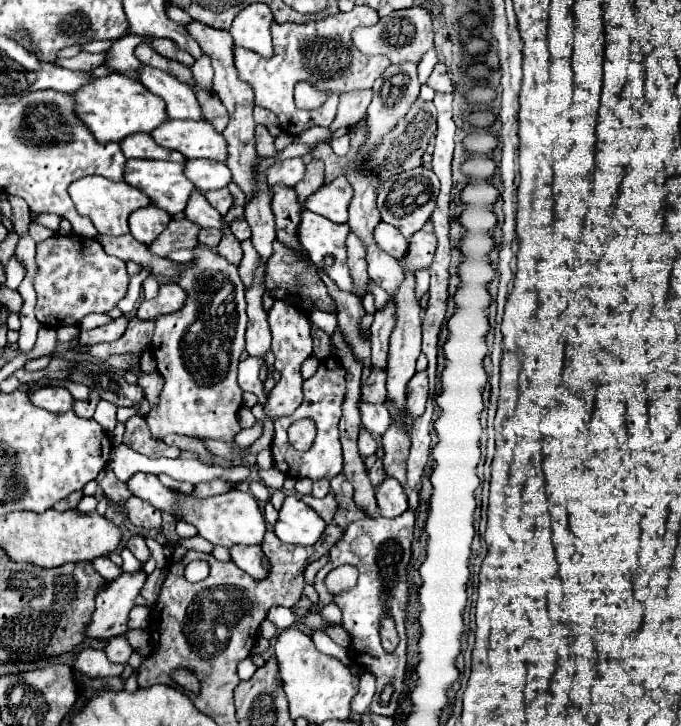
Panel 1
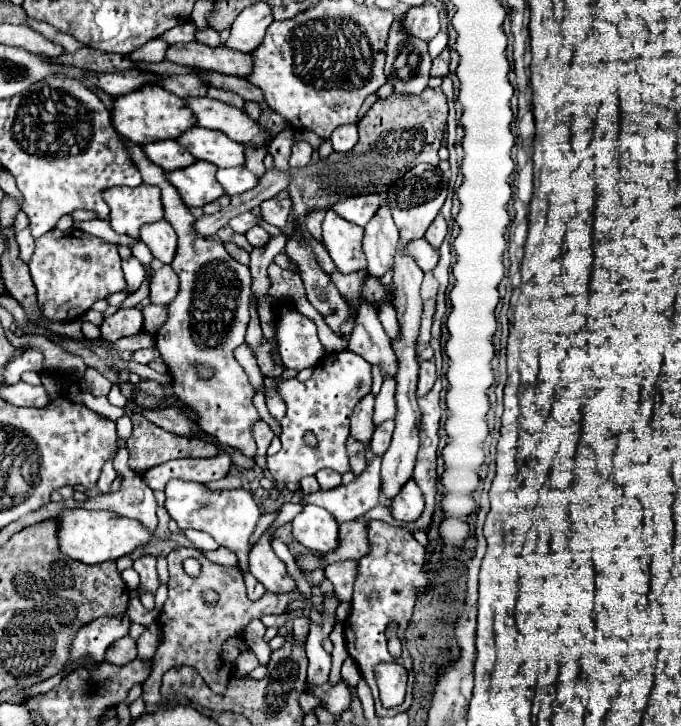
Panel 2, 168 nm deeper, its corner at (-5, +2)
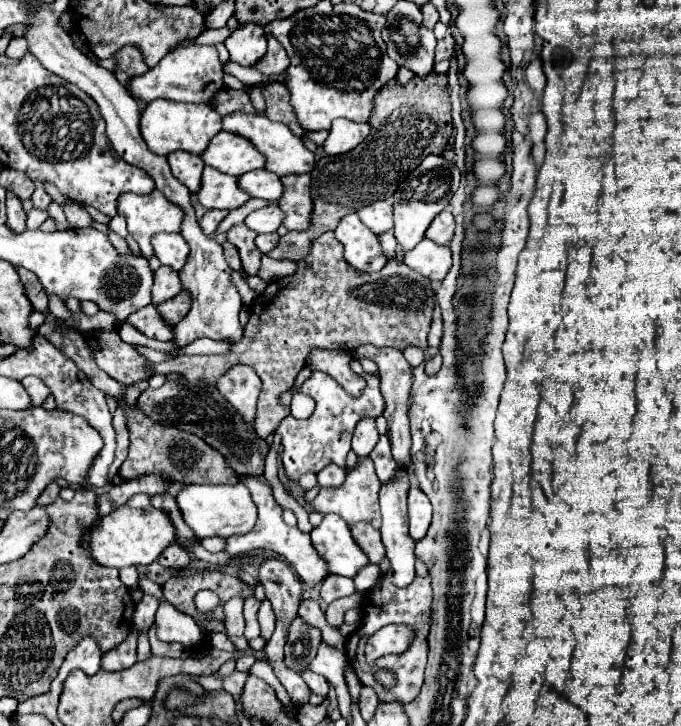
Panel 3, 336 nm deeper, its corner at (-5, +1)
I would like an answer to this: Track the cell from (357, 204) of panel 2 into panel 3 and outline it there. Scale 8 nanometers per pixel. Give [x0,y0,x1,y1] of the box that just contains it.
[358,199,392,233]

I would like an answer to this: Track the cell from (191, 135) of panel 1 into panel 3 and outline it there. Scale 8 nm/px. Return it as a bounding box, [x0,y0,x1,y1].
[202,131,264,177]

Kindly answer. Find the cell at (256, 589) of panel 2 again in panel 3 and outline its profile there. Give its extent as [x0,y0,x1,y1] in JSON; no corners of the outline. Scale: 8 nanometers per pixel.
[257,599,276,643]

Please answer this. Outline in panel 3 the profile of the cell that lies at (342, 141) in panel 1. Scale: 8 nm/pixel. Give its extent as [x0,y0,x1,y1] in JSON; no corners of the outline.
[324,119,370,155]

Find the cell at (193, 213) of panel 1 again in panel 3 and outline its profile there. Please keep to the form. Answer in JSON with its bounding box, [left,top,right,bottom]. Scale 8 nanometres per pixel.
[244,205,284,233]

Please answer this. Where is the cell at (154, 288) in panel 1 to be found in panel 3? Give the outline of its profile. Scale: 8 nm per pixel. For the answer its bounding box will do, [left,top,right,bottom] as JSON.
[118,189,184,259]

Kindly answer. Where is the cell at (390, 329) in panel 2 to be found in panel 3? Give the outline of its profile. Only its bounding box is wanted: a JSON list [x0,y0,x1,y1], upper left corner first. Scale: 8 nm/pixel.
[402,345,426,367]

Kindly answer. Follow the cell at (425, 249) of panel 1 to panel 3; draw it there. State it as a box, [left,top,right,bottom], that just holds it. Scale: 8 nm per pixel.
[426,209,456,245]

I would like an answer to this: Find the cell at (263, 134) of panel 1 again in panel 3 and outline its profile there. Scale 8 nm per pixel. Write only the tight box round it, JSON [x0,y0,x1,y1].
[262,81,304,135]

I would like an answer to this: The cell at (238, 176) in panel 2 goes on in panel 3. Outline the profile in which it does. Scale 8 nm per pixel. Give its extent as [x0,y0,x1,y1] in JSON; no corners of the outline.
[238,169,282,201]

